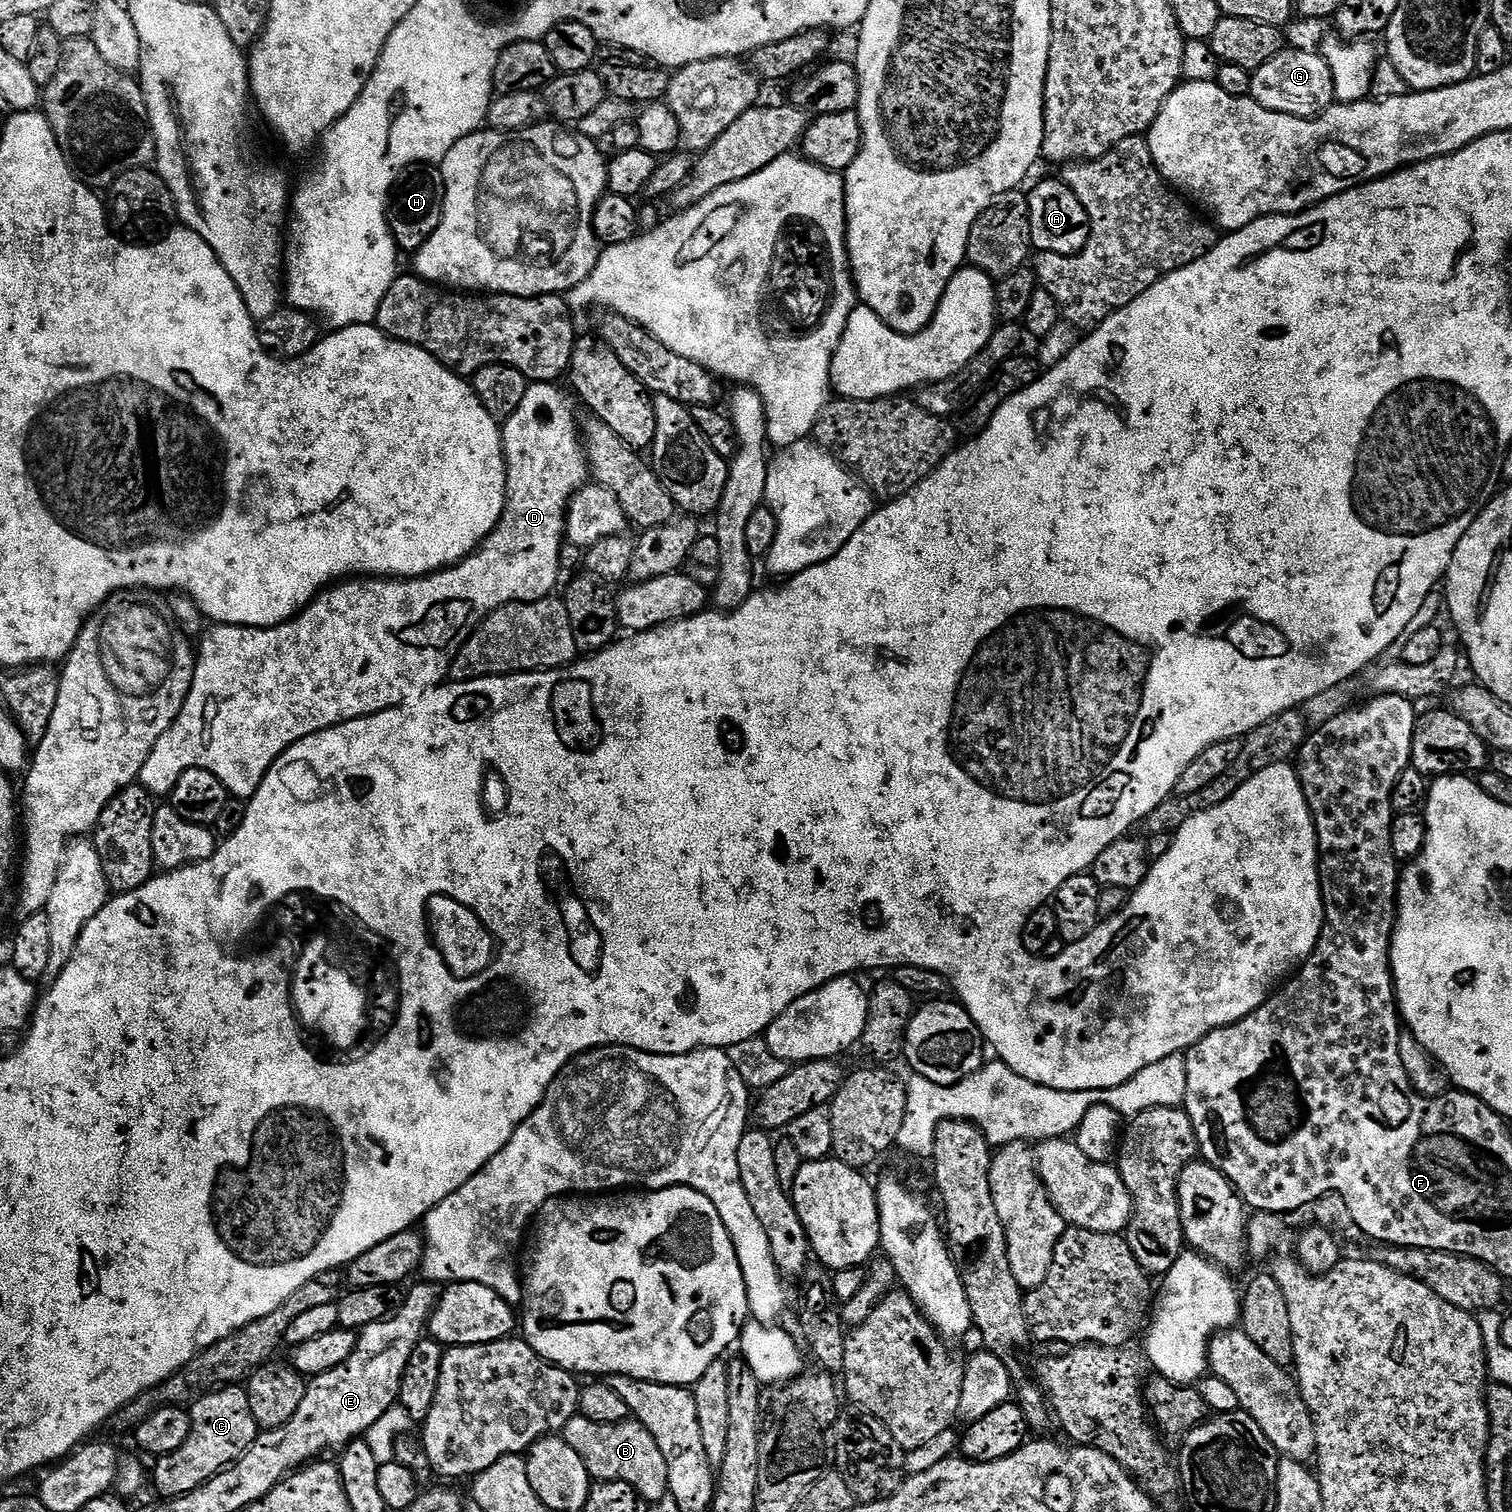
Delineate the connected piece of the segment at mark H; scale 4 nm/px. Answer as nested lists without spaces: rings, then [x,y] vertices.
[[[411,164],[397,172],[392,189],[388,191],[388,229],[396,240],[397,249],[414,254],[438,230],[444,213],[444,179],[439,167],[430,164]]]

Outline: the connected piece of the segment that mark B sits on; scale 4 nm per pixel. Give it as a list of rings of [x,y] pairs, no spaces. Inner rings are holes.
[[[579,1414],[570,1418],[562,1429],[562,1438],[582,1458],[589,1477],[593,1481],[620,1480],[628,1484],[640,1495],[641,1500],[653,1502],[669,1495],[668,1467],[666,1458],[662,1458],[662,1450],[658,1450],[658,1442],[642,1426],[639,1420],[629,1418],[617,1424],[590,1422],[590,1418]]]

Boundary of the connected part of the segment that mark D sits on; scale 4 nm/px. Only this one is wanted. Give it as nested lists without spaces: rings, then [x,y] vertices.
[[[532,382],[526,390],[526,398],[522,398],[522,406],[514,410],[514,414],[506,421],[502,428],[504,437],[504,462],[506,465],[506,499],[504,512],[496,523],[496,529],[484,539],[484,543],[471,552],[465,560],[459,564],[442,568],[439,572],[432,572],[428,576],[415,578],[348,578],[343,582],[336,582],[327,590],[321,591],[320,595],[304,609],[303,612],[292,617],[286,624],[280,624],[276,628],[240,628],[237,624],[217,624],[209,627],[203,633],[204,641],[198,644],[196,658],[196,673],[190,686],[190,694],[178,714],[178,718],[158,738],[150,758],[146,758],[146,766],[142,766],[138,777],[139,783],[153,797],[167,797],[174,790],[178,778],[186,770],[201,768],[210,770],[220,777],[222,786],[233,797],[244,796],[251,798],[258,790],[258,786],[264,780],[264,776],[270,770],[270,766],[290,745],[296,744],[302,738],[310,734],[318,734],[327,728],[333,728],[335,724],[345,724],[351,720],[357,720],[363,716],[373,716],[379,712],[385,712],[391,708],[399,708],[409,702],[419,701],[420,697],[431,688],[437,687],[445,679],[446,674],[451,673],[452,659],[456,652],[470,638],[470,634],[485,620],[494,610],[498,610],[507,604],[517,602],[525,604],[531,600],[542,600],[553,595],[552,587],[560,576],[560,540],[566,536],[566,513],[568,501],[579,488],[584,487],[590,476],[590,469],[584,454],[581,433],[578,431],[578,416],[572,413],[568,400],[556,389],[557,385],[552,382]]]

